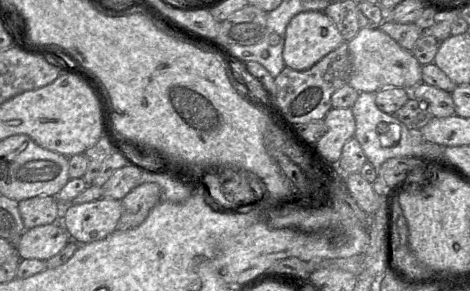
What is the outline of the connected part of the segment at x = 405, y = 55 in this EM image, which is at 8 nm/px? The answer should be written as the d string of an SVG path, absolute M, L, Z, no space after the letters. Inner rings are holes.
M360 28L347 45L351 63L347 84L359 92L375 93L385 87L402 87L410 91L422 82L422 65L416 57L379 28Z

